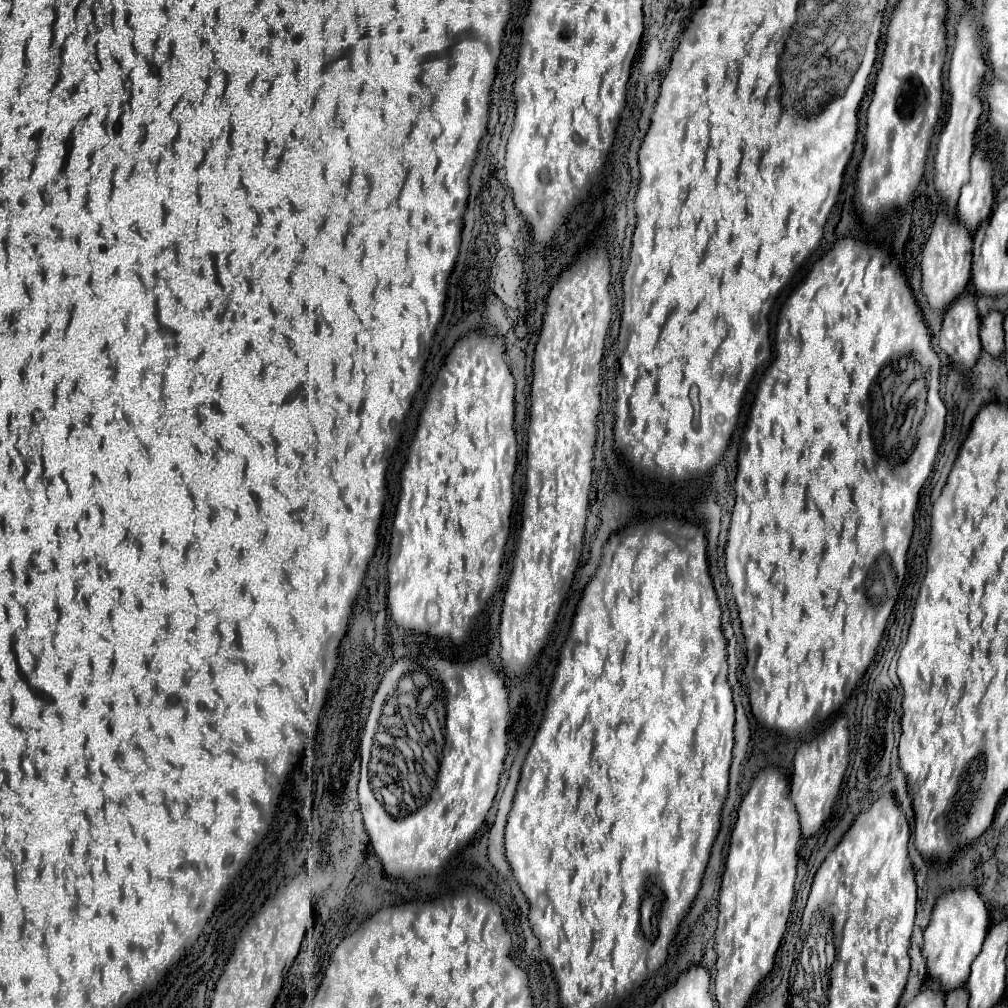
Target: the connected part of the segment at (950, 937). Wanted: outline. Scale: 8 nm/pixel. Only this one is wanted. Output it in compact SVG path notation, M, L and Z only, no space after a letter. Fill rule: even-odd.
M974 886L944 892L936 900L936 906L932 910L932 916L930 916L930 924L924 932L922 954L926 958L928 974L932 978L940 980L940 986L944 992L948 992L954 986L960 986L968 980L970 964L974 962L976 954L982 948L988 926L990 926L988 908Z

